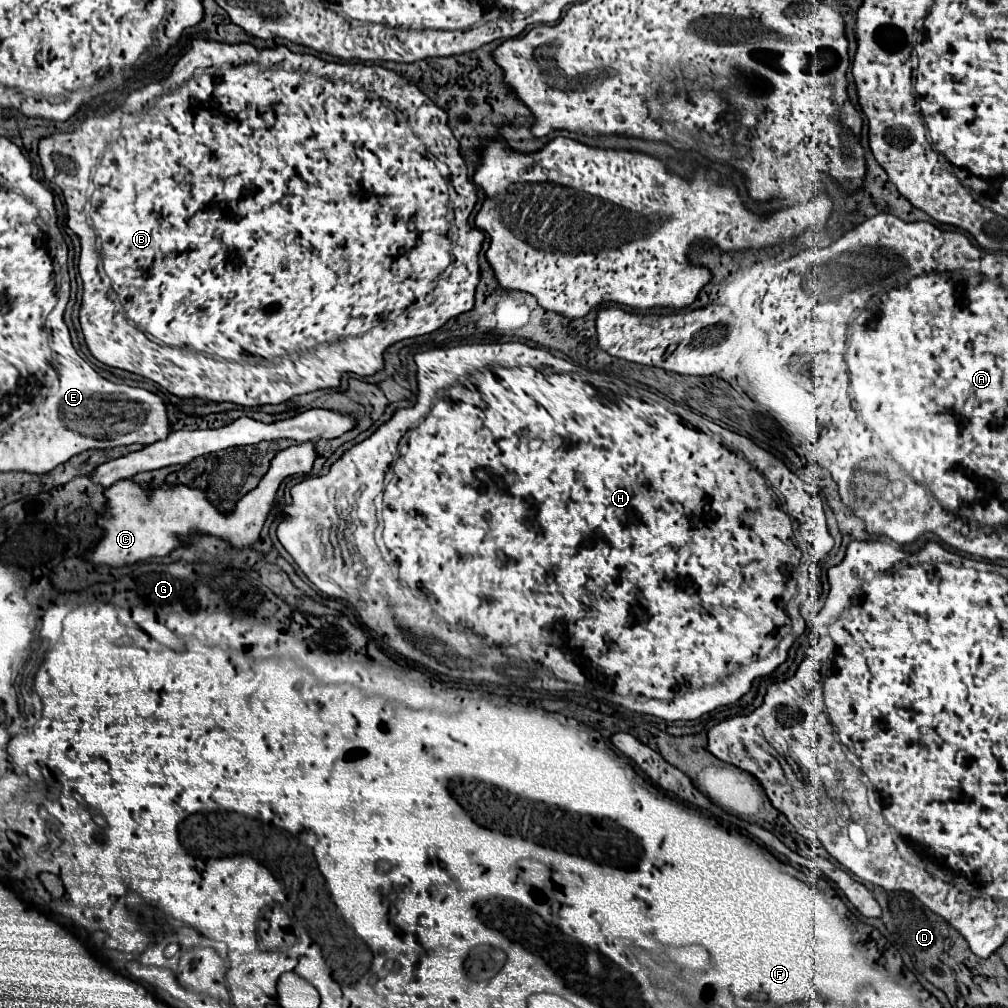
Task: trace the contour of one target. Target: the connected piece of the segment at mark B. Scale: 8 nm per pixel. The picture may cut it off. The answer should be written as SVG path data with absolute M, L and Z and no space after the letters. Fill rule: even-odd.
M195 39L193 47L175 63L169 79L149 83L133 91L121 107L107 115L89 115L71 133L56 132L49 137L41 137L39 157L45 177L61 187L67 205L65 223L81 241L77 269L83 279L83 301L79 309L79 321L91 355L107 367L151 379L181 399L235 403L239 407L263 407L279 405L297 395L319 389L337 389L341 385L343 373L371 377L381 371L385 367L383 355L393 343L407 337L433 333L441 329L451 317L473 309L475 287L479 283L479 251L483 233L473 229L467 219L477 203L477 185L469 181L467 163L461 157L459 141L447 125L447 113L439 109L411 81L381 65L323 61L309 53L291 53L285 45L257 49L249 43L229 45L209 39ZM435 161L445 161L453 173L453 195L449 195L449 181L441 175ZM413 303L421 303L421 307L409 309L409 315L393 315L403 307L411 307ZM259 357L267 359L267 365L255 363Z

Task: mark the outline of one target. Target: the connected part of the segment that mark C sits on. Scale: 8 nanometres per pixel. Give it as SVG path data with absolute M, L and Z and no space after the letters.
M309 441L305 445L295 445L285 451L279 451L271 461L271 467L261 479L259 487L249 491L237 503L235 513L231 515L221 515L209 501L205 501L205 495L199 489L177 485L167 489L155 489L153 493L147 495L145 489L135 481L129 479L117 481L105 491L107 511L97 515L97 523L105 529L105 537L97 543L95 553L87 555L87 559L93 561L95 565L109 565L109 567L133 565L149 557L163 557L171 553L175 547L181 545L179 535L189 537L195 533L221 537L239 549L253 545L259 539L263 523L273 507L279 483L289 475L305 475L311 471L311 465L317 457L313 447L315 443Z

